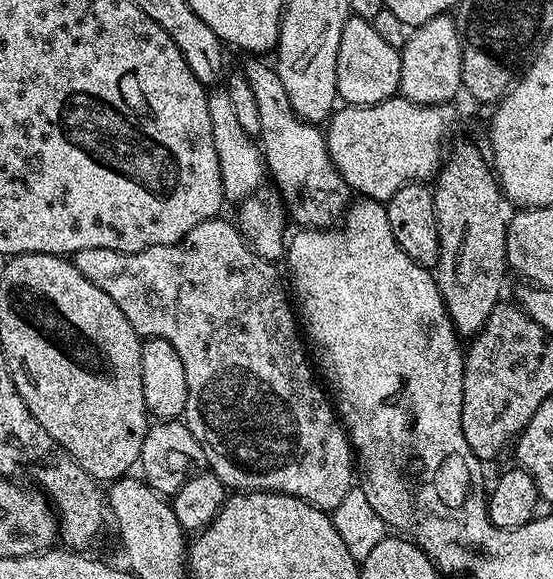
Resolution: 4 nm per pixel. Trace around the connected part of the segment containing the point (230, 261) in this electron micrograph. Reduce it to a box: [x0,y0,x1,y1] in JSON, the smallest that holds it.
[71,216,355,512]

